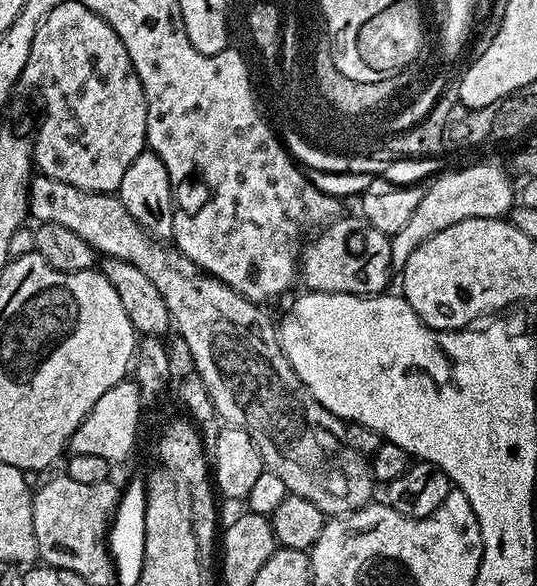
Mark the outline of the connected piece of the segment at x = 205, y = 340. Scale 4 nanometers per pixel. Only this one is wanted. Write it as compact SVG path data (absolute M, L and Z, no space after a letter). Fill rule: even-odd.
M35 175L27 189L27 207L30 216L36 217L36 222L61 223L61 227L77 231L77 235L81 235L95 248L96 254L129 262L157 287L164 297L174 332L189 345L193 363L205 381L213 407L228 426L251 436L266 472L278 475L285 482L288 494L309 499L309 503L331 517L342 517L345 513L352 513L368 505L372 500L371 492L377 489L368 458L347 442L344 422L321 407L305 383L297 379L297 371L293 371L289 359L285 359L285 351L281 351L279 346L276 322L271 322L262 304L245 299L224 281L217 280L193 264L184 253L145 232L137 219L125 211L125 203L121 203L115 193L87 193L69 183L61 183L61 179Z

